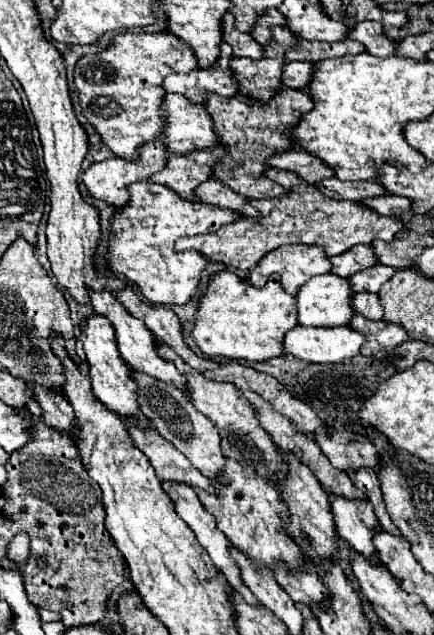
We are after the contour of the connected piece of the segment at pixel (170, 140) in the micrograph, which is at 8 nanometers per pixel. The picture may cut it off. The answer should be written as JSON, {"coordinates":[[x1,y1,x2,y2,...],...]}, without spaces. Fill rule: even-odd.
{"coordinates":[[167,94,163,112,167,112,167,132,161,140,171,152,187,156,195,150,221,146,215,122,203,104,193,104,181,94]]}

